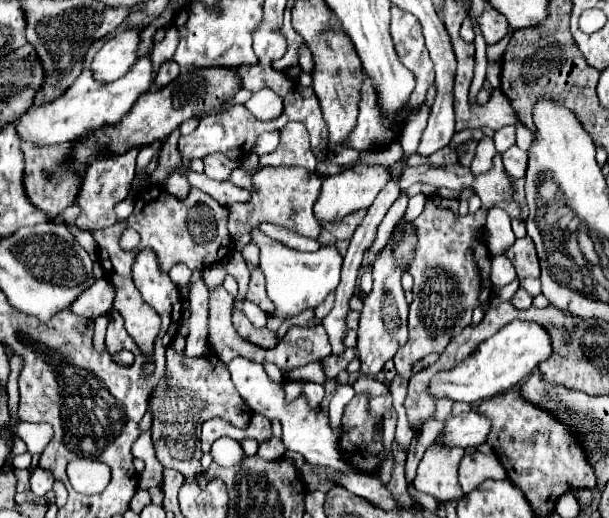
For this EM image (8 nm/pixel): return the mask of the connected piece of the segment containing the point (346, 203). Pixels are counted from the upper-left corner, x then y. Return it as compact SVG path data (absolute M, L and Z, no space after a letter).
M359 164L357 170L349 168L329 176L321 184L321 193L313 207L314 215L319 220L341 220L355 210L369 208L369 204L373 204L375 196L383 190L383 186L389 180L391 180L391 170L387 166L363 166L363 164Z

